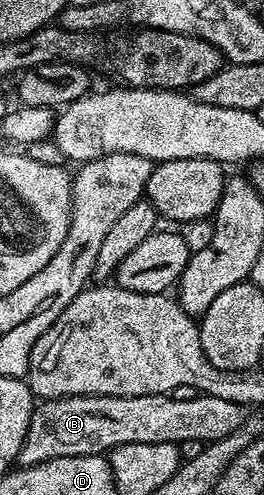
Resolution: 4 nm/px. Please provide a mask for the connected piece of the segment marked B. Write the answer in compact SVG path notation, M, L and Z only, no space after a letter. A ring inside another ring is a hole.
M198 393L191 400L175 400L168 394L151 396L71 396L41 400L33 407L33 415L27 428L27 436L17 454L16 465L34 466L59 456L87 456L88 454L108 455L109 451L123 444L180 444L183 440L199 440L206 444L231 436L246 425L246 411L231 400L219 400L219 396Z

